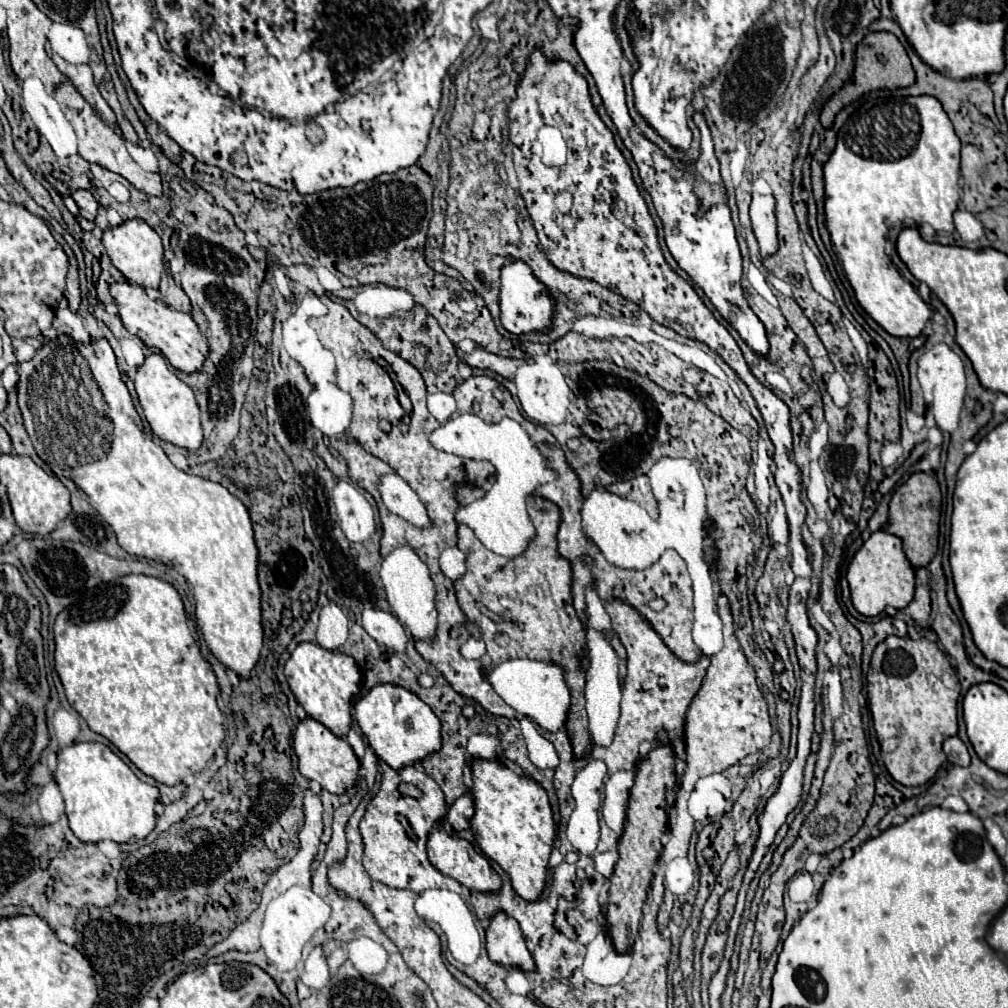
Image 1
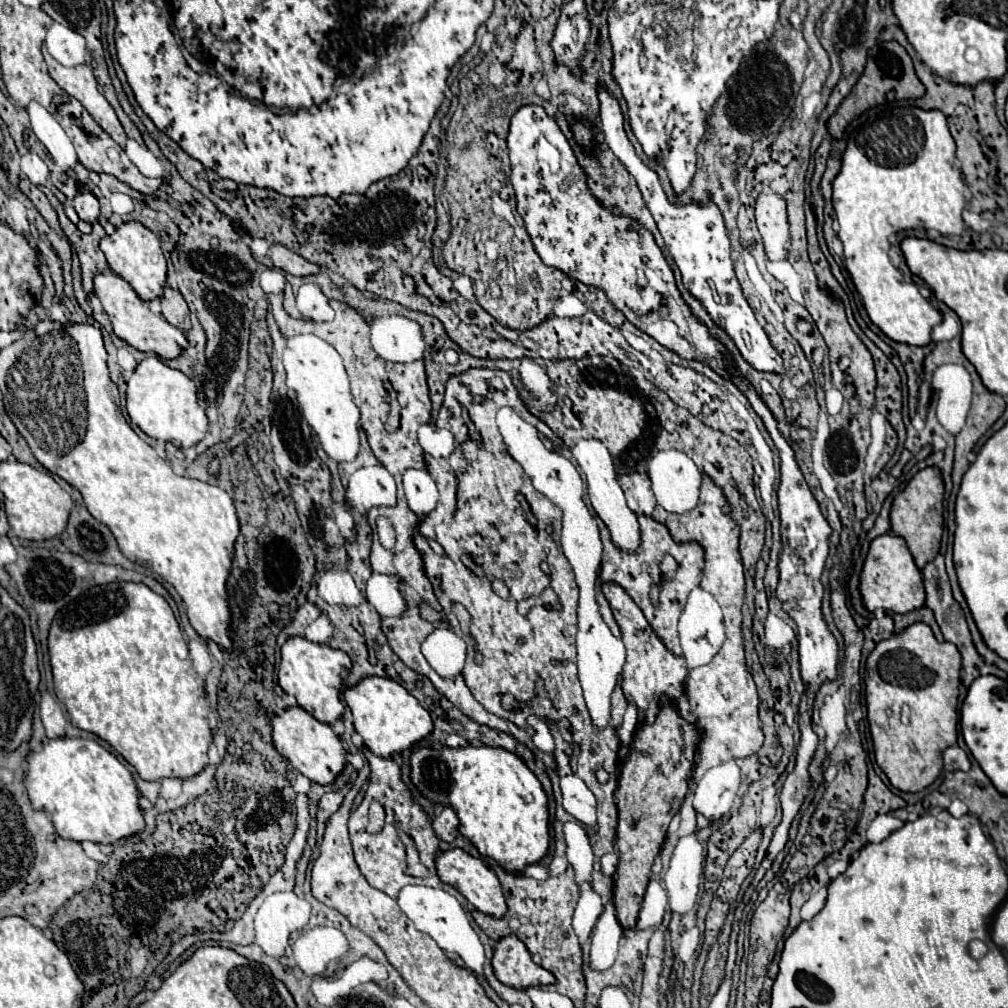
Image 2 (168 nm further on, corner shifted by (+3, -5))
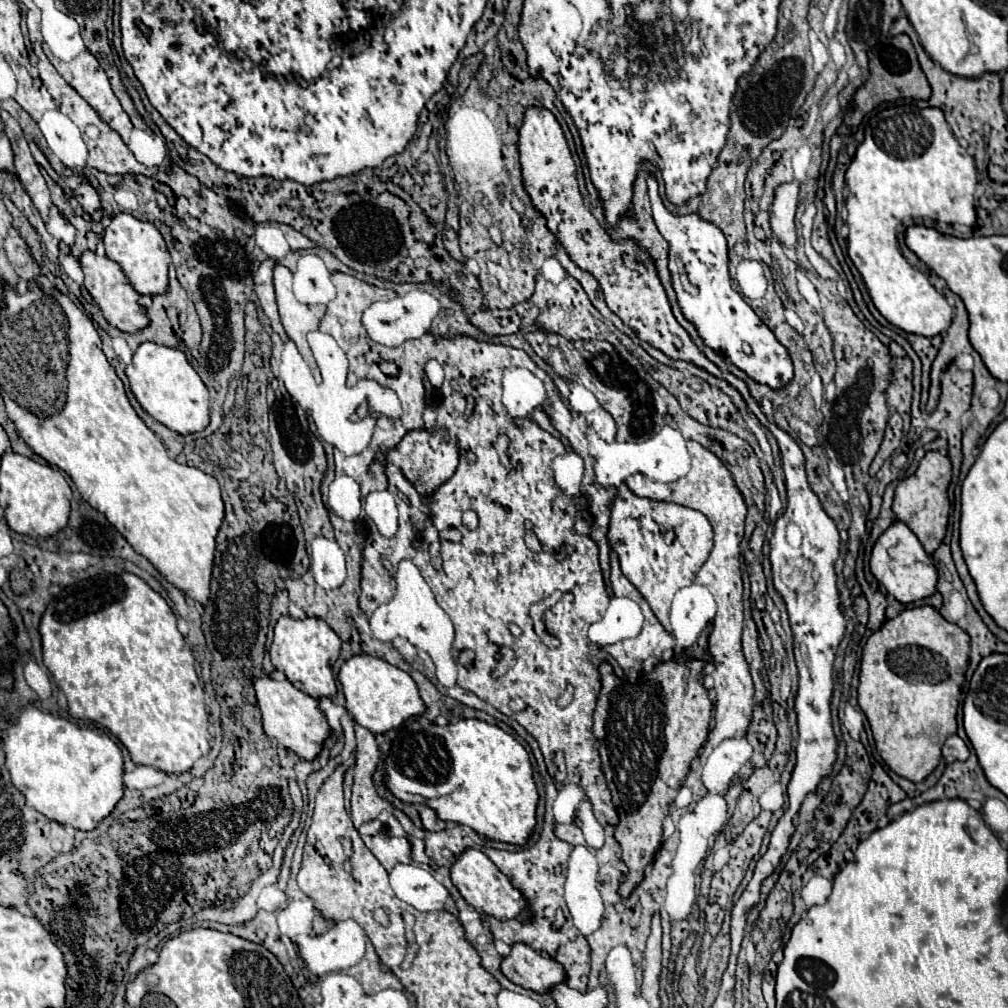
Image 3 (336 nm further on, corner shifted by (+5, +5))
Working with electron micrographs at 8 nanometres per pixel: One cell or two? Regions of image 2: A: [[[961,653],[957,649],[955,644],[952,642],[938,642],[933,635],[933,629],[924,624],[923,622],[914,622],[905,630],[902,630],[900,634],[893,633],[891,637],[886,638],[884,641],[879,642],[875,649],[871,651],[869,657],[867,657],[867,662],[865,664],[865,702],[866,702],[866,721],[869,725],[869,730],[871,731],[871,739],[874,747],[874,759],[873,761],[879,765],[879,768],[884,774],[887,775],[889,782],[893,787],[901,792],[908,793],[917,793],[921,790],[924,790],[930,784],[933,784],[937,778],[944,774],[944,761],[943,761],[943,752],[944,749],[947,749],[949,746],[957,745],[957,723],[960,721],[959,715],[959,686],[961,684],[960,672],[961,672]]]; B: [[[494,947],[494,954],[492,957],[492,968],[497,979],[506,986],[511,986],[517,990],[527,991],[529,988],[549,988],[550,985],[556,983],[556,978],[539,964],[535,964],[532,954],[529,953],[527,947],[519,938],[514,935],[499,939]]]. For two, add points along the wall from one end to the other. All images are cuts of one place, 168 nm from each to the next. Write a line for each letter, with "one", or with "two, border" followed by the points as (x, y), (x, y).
A: one
B: one

